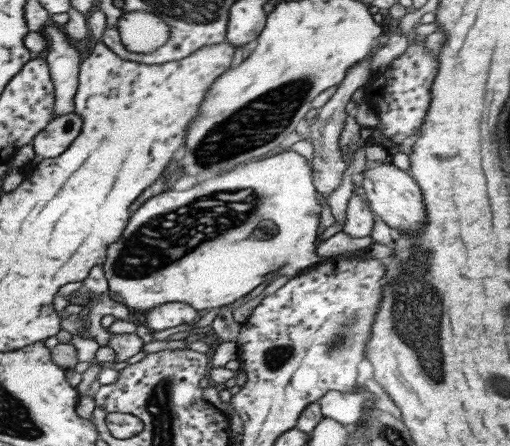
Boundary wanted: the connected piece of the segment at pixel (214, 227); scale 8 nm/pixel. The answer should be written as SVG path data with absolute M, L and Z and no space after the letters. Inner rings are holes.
M285 149L267 159L236 166L227 175L203 181L189 191L169 191L149 199L133 215L133 221L124 231L125 235L117 243L111 243L108 249L104 270L110 283L111 297L133 311L146 314L171 302L185 302L204 313L213 307L223 307L241 297L245 298L253 289L267 283L267 279L271 282L278 277L287 276L290 279L309 273L326 259L317 255L315 247L323 211L317 192L314 168L310 161L301 153ZM269 221L277 225L277 231L265 227ZM197 233L199 245L185 245L189 241L195 243Z

